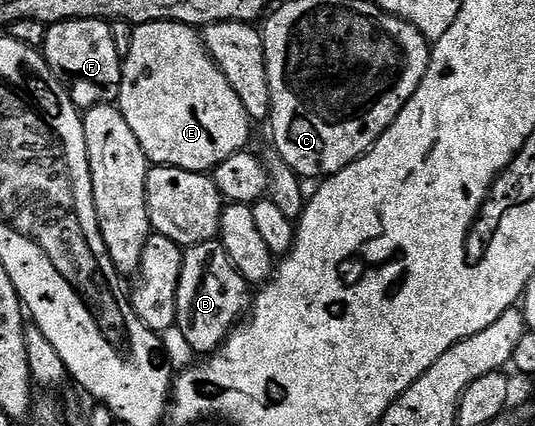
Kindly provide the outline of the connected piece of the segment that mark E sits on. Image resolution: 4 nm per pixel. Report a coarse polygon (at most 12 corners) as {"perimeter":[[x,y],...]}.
{"perimeter":[[180,23],[134,28],[117,106],[148,160],[214,172],[253,120]]}

